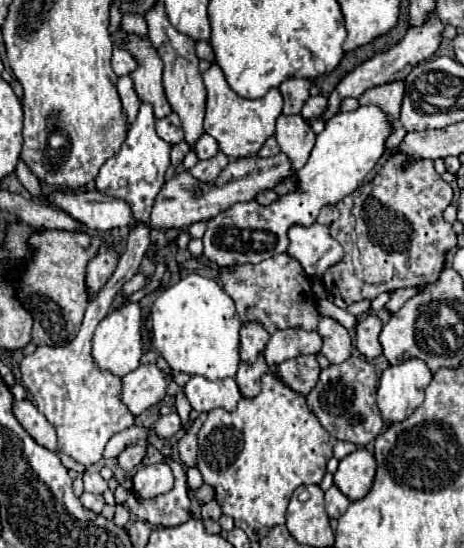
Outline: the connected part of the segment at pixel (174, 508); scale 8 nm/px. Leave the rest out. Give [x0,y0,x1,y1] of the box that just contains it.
[126,463,190,525]

